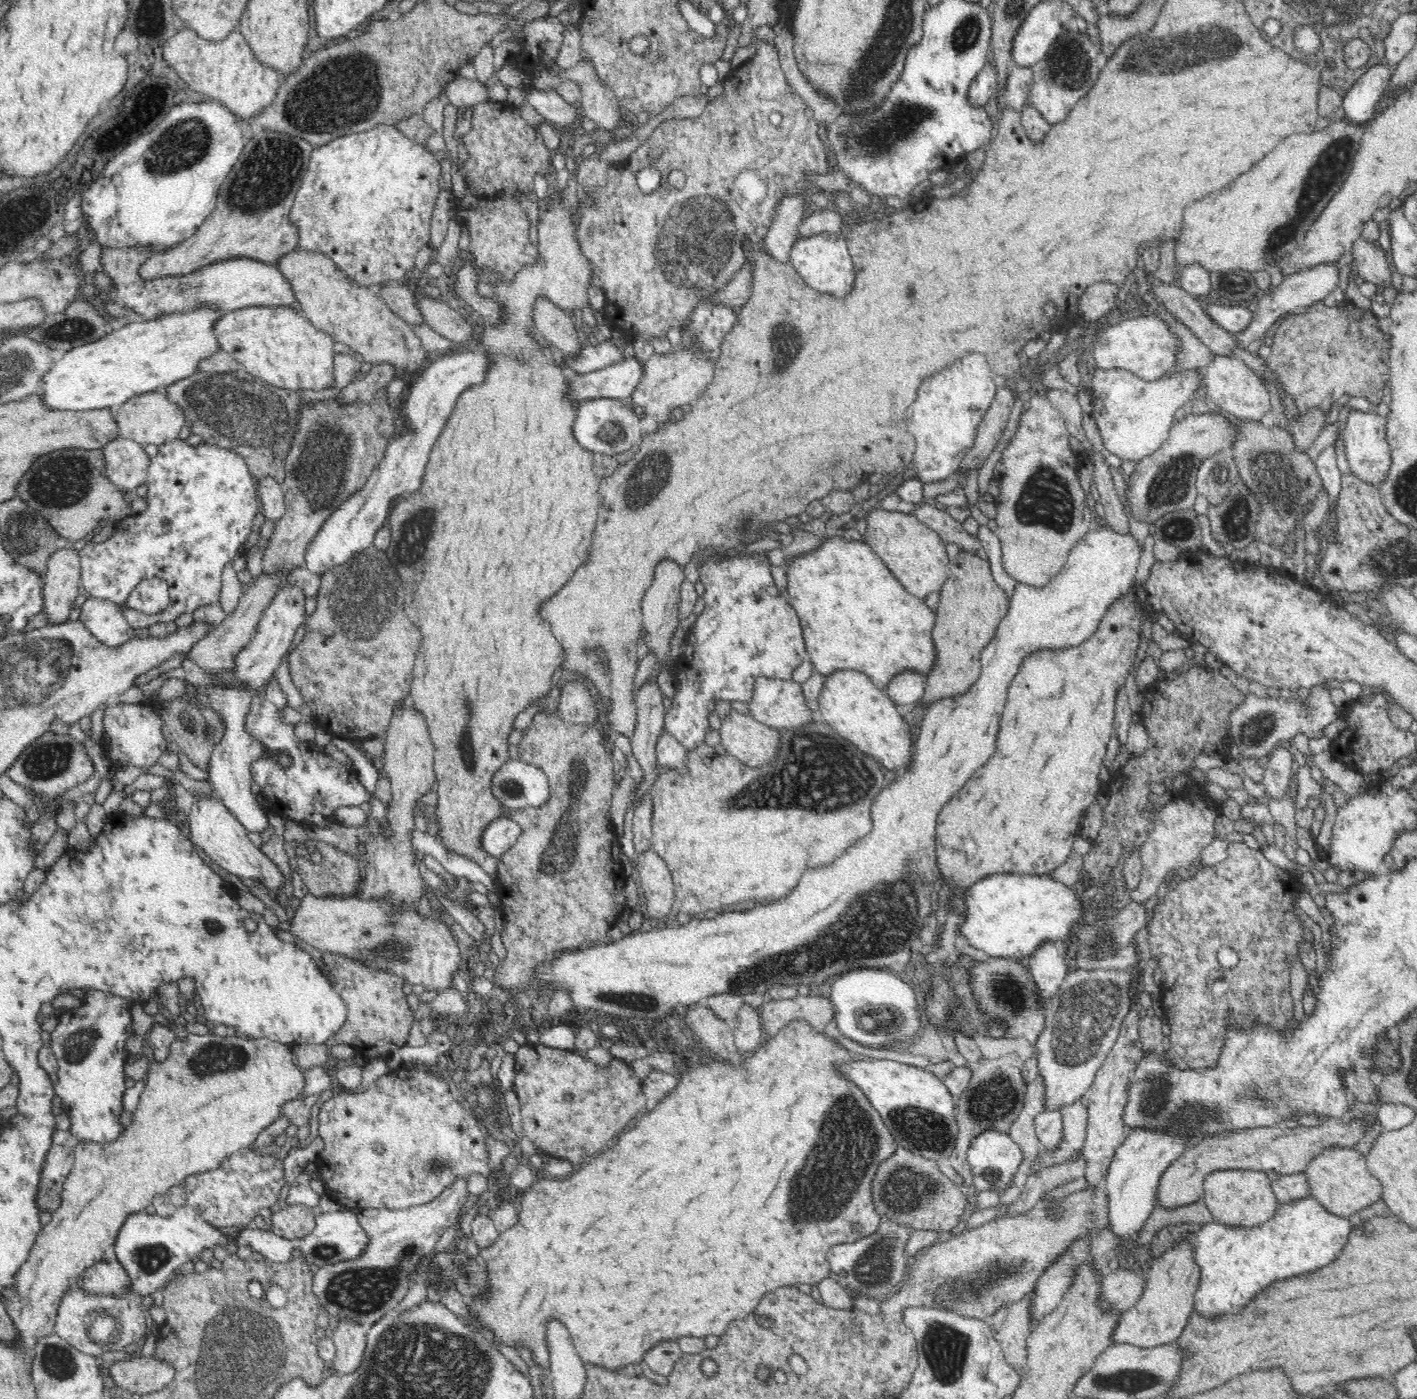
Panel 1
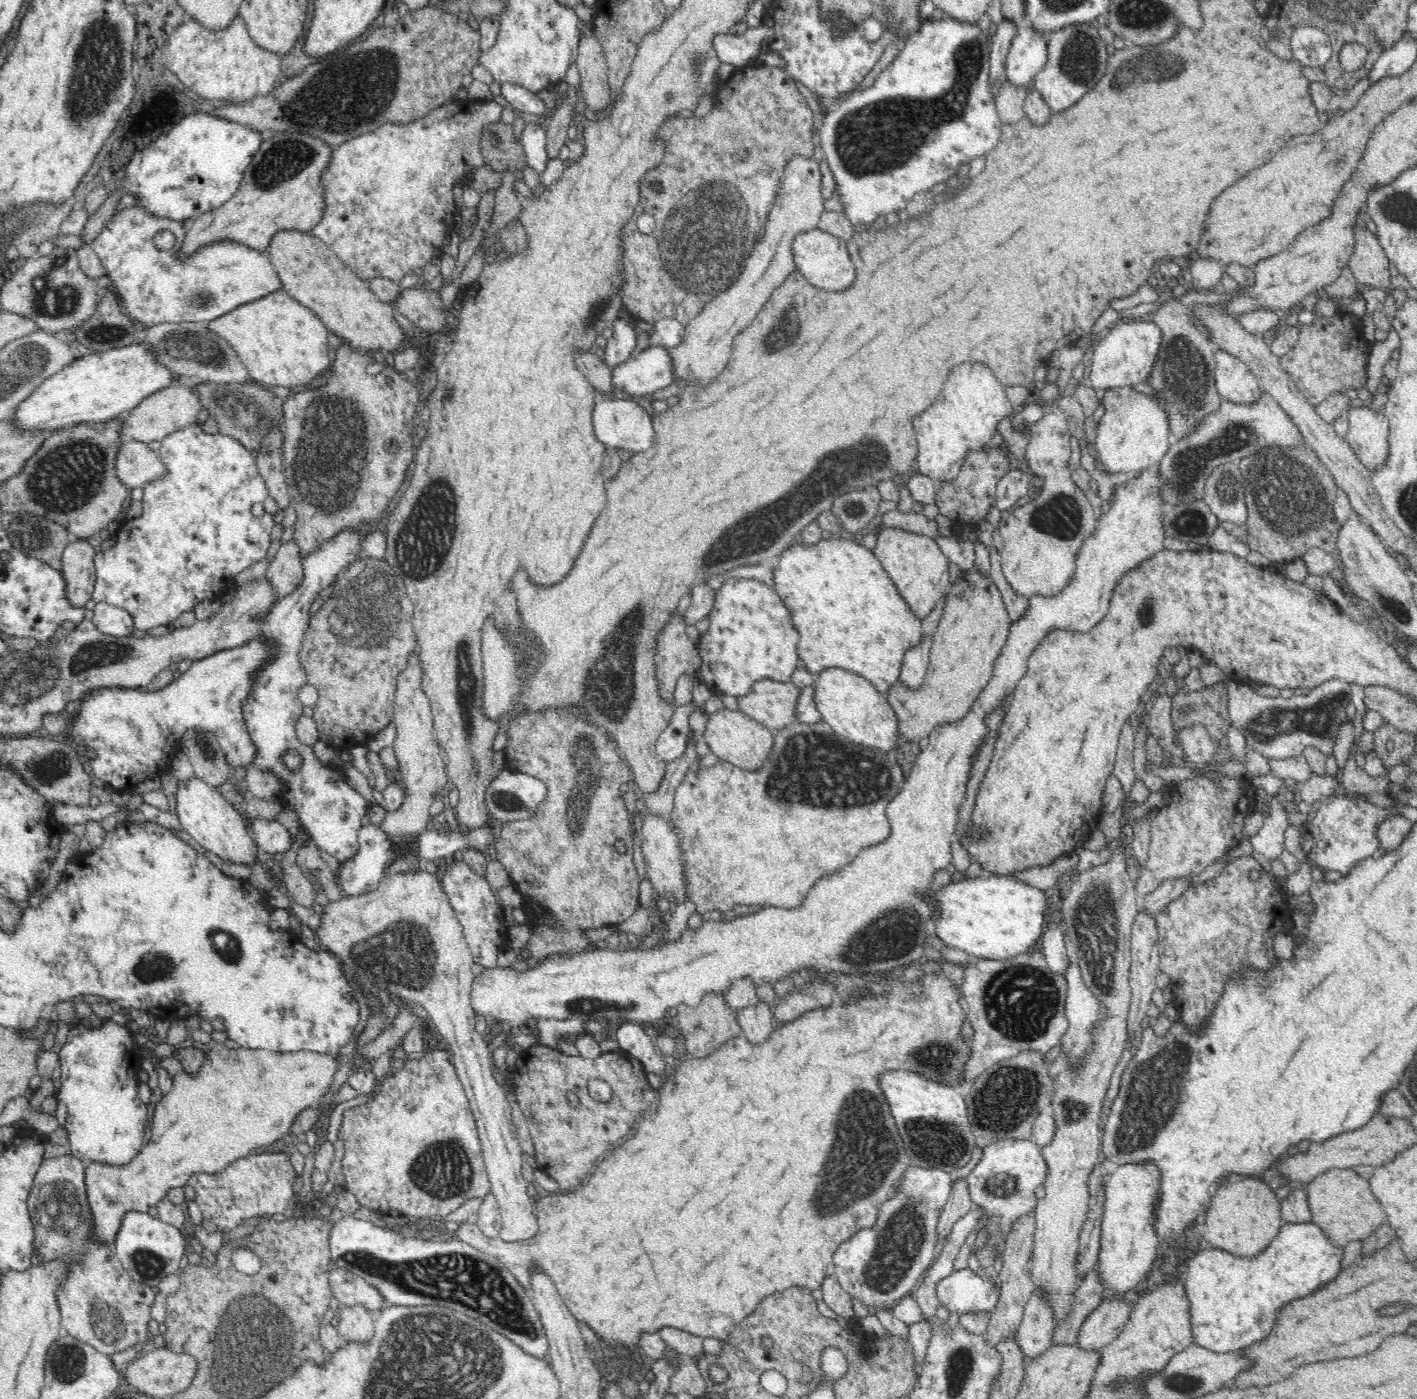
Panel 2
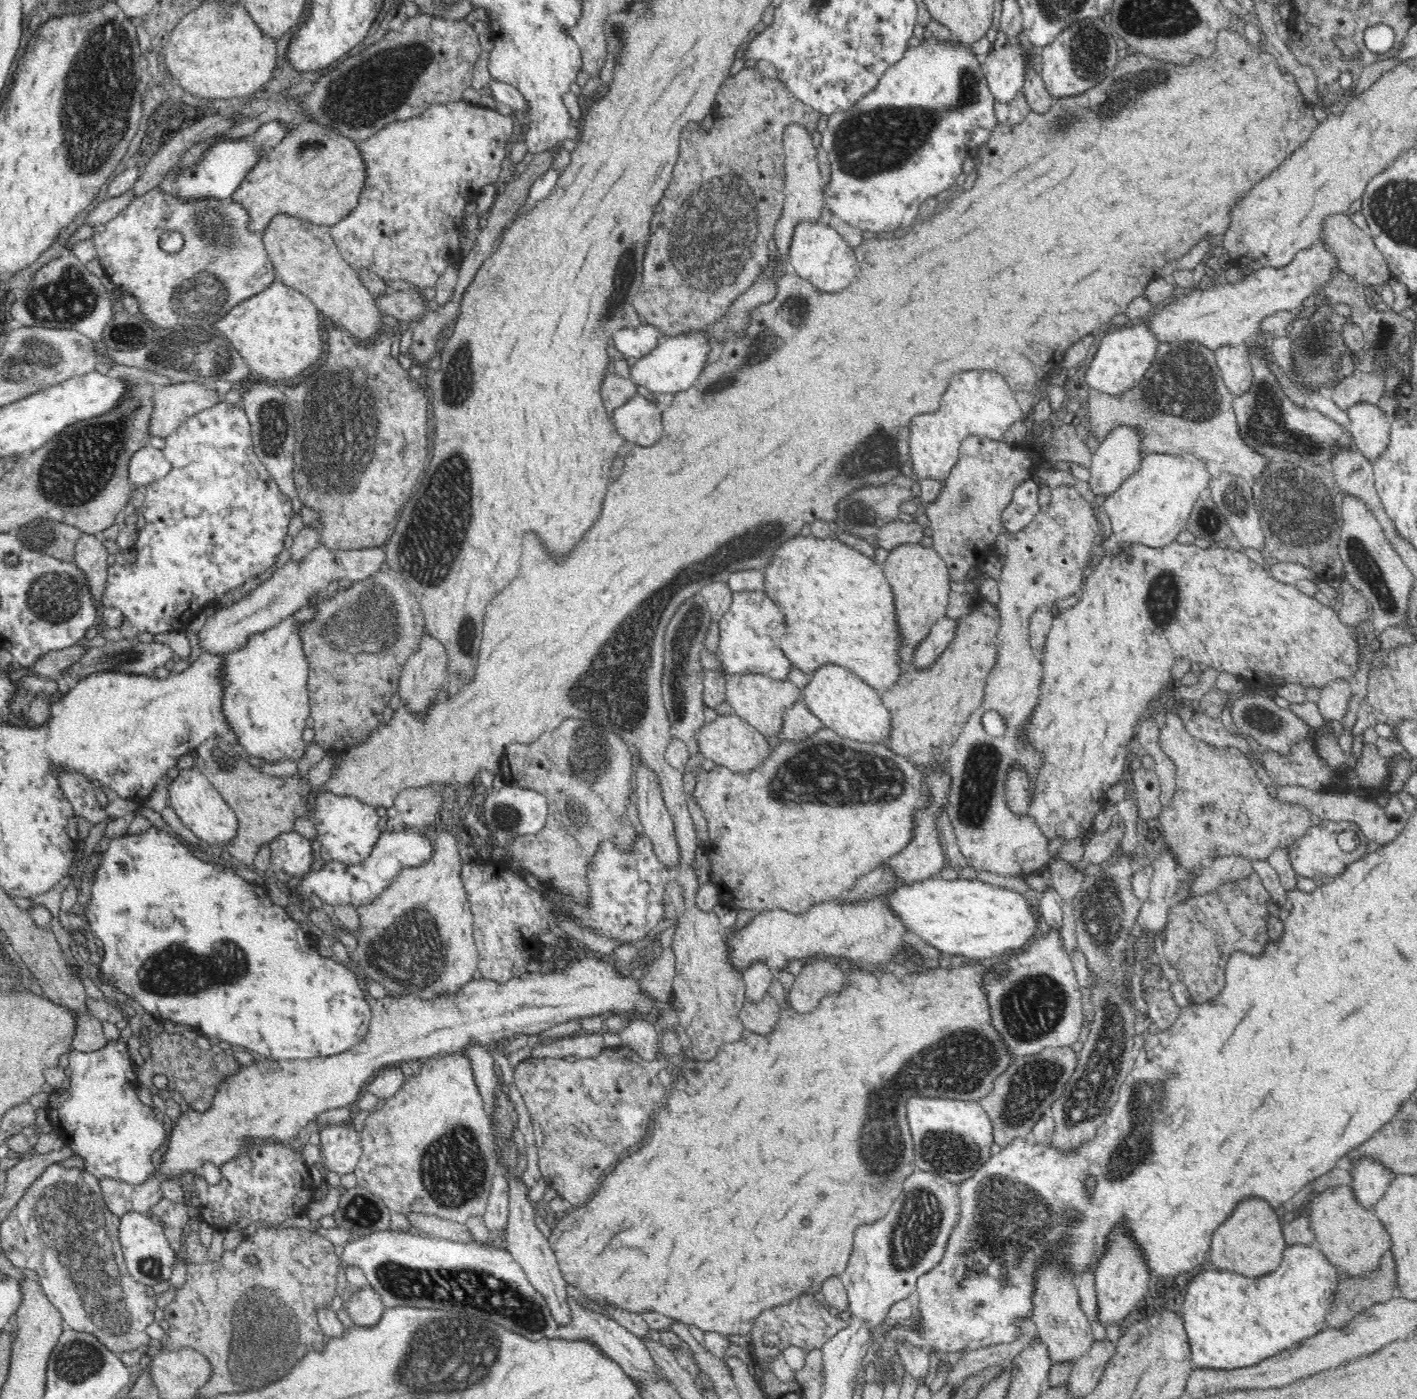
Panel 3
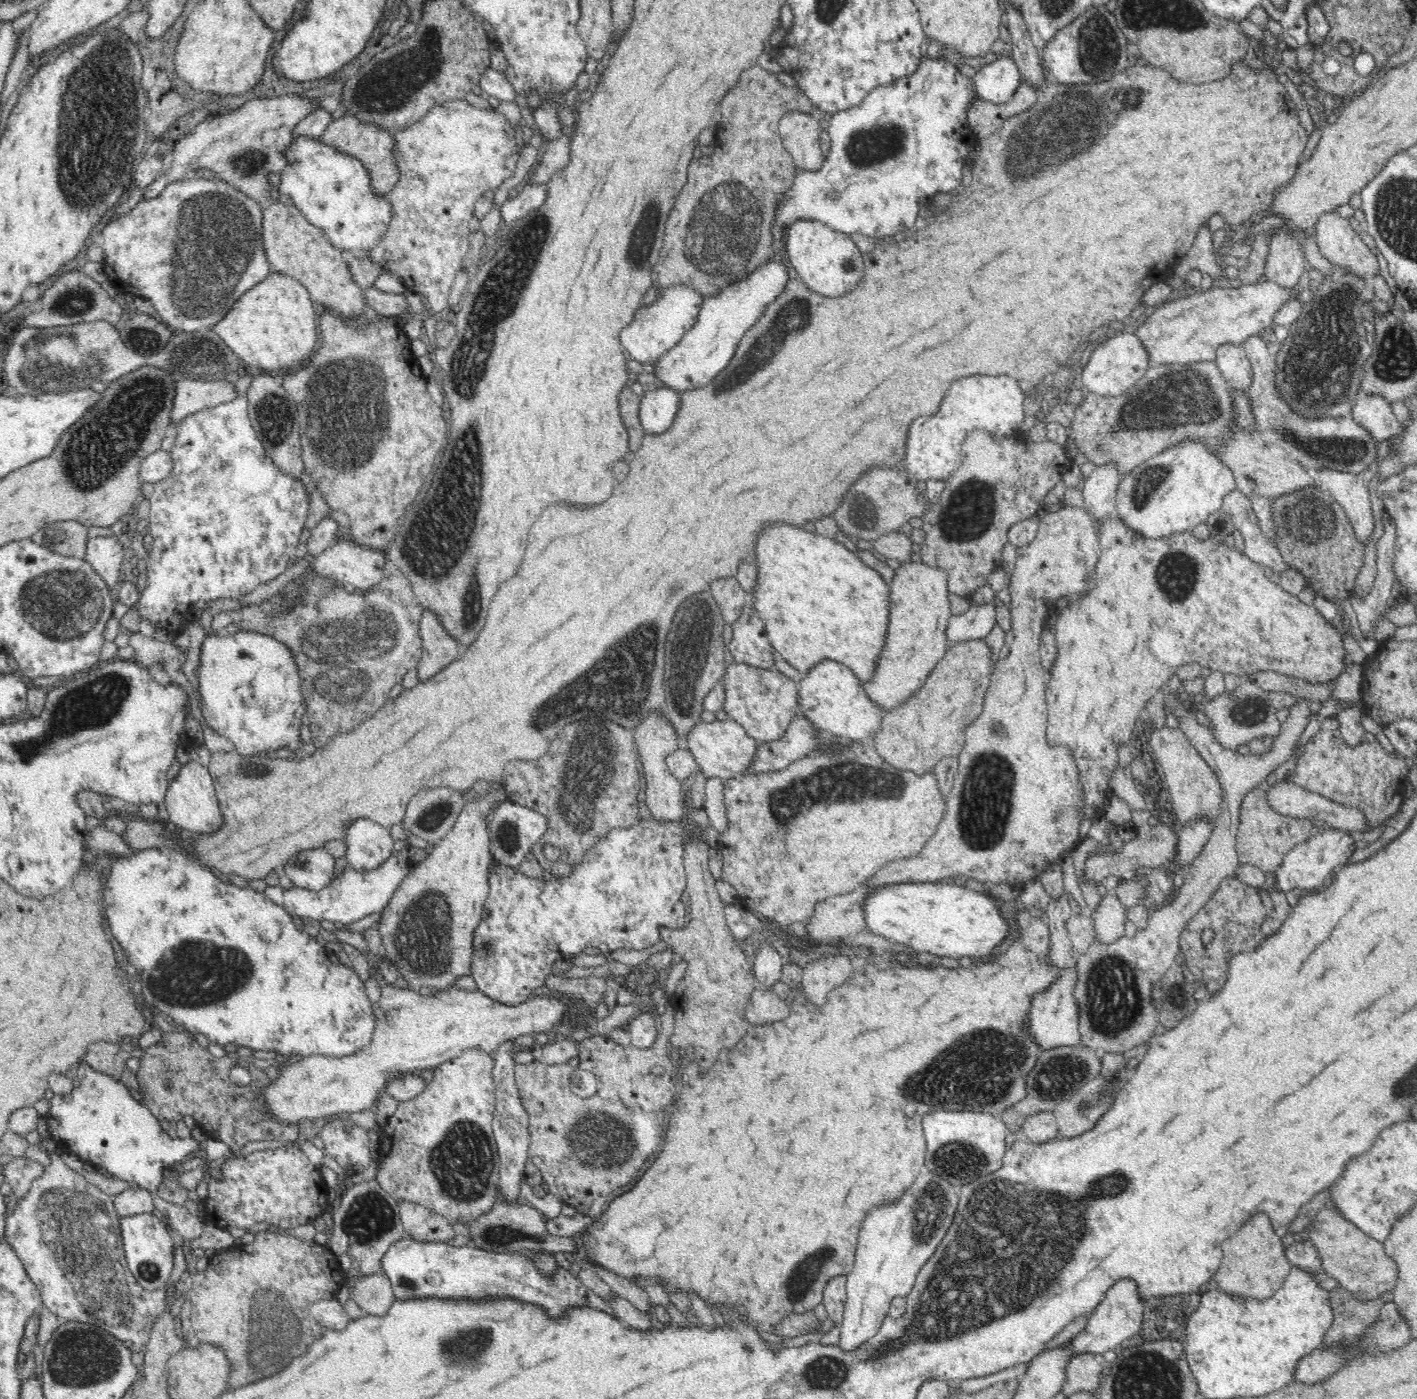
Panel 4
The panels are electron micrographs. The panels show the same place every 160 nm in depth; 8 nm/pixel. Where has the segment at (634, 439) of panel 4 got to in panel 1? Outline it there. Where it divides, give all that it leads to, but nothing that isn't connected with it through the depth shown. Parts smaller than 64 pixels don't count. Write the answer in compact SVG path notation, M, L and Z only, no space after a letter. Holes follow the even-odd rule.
M538 296L534 302L534 330L540 332L548 342L551 342L564 356L576 356L584 342L580 342L576 325L561 308L552 304L545 296Z

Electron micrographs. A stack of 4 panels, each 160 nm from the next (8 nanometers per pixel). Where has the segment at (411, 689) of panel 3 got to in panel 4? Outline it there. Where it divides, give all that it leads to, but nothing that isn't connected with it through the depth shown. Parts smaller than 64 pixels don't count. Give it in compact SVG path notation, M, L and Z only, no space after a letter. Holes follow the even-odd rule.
M423 609L419 620L419 636L422 639L422 656L418 663L420 680L432 678L446 664L460 657L460 641L444 629L438 615L430 609Z

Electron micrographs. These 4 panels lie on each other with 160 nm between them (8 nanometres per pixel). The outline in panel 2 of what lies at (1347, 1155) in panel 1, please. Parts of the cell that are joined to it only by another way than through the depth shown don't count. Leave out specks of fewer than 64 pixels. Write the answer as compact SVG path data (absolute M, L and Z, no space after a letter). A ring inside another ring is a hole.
M1354 1167L1329 1169L1318 1174L1308 1183L1307 1197L1313 1223L1340 1248L1346 1248L1350 1242L1366 1240L1386 1222L1382 1206L1370 1196L1368 1182L1356 1173Z

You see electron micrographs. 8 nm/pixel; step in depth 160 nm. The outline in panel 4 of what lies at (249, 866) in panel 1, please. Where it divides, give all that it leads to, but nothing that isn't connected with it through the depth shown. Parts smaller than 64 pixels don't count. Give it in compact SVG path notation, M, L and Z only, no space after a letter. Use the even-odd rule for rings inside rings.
M190 760L169 783L168 790L162 803L168 811L168 824L188 835L212 833L221 827L223 814L220 810L212 775L208 767Z

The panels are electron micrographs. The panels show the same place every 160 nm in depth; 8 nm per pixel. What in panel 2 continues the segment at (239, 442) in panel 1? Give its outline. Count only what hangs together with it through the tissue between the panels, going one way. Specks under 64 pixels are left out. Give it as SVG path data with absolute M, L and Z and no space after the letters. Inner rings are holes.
M202 382L202 384L195 384L192 390L201 399L201 404L208 411L209 418L217 420L219 434L238 440L253 453L262 448L262 438L266 438L270 430L281 431L284 419L283 406L278 406L278 402L274 402L274 394L270 394L270 390L260 390L258 382L256 386L248 382L222 385Z

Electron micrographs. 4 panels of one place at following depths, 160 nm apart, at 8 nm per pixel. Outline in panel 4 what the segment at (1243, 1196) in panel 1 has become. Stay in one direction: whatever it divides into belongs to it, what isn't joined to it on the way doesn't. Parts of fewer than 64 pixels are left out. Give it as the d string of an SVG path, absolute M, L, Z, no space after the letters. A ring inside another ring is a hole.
M1256 1214L1248 1224L1240 1226L1238 1232L1222 1244L1222 1252L1224 1252L1224 1262L1218 1274L1214 1276L1214 1282L1226 1294L1234 1296L1266 1300L1276 1294L1276 1290L1282 1286L1292 1268L1284 1256L1284 1245L1274 1233L1274 1227L1266 1214Z

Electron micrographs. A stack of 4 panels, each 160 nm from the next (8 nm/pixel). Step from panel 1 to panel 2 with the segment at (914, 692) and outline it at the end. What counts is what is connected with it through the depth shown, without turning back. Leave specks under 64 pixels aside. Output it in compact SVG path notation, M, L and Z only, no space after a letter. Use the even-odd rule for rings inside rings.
M922 632L918 646L914 646L906 652L901 664L900 676L898 676L900 683L904 683L909 688L918 688L925 681L932 646L932 635L928 636Z

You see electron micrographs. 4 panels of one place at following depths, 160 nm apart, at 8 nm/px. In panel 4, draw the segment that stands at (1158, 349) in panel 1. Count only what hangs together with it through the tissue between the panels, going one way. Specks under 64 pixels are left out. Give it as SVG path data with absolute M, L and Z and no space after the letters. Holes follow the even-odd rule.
M1112 332L1095 344L1095 349L1083 367L1082 383L1088 392L1102 397L1124 395L1149 370L1149 356L1145 346L1132 332Z

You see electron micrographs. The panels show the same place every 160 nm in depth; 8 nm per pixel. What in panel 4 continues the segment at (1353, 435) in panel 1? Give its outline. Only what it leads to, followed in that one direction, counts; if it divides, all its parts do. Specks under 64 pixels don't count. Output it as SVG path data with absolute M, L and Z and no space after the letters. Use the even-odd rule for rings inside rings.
M1359 396L1351 404L1349 417L1366 428L1377 442L1394 437L1400 430L1391 404L1382 396Z

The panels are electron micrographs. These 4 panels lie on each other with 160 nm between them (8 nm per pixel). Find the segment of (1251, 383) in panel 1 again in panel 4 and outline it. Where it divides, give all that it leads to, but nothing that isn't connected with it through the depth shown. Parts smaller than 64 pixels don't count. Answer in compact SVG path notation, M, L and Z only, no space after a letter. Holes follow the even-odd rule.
M1220 345L1215 352L1215 363L1231 388L1246 391L1253 380L1253 369L1241 345Z

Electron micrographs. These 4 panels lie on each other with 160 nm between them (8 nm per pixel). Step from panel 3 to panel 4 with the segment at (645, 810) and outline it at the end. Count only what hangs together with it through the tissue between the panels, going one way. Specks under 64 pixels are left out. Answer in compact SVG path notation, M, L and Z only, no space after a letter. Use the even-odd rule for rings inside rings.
M658 711L645 715L644 720L635 726L632 733L634 748L642 762L642 770L644 770L642 780L646 782L645 804L656 821L662 821L662 823L678 821L685 816L681 804L684 792L681 789L681 781L668 770L666 756L684 745L683 738L678 736L674 725L666 719L664 712L660 715Z

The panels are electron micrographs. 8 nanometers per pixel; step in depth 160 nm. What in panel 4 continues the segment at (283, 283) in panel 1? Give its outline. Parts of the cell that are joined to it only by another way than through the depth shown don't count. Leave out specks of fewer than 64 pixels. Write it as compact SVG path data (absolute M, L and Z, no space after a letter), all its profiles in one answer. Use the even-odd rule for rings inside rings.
M196 176L172 182L156 198L140 201L129 212L120 214L118 218L110 221L104 228L99 229L96 238L101 242L101 247L105 253L102 268L118 291L132 297L138 296L138 298L150 300L155 308L154 315L166 326L176 328L180 332L198 332L200 328L206 328L206 326L212 328L226 316L226 313L241 294L262 282L272 272L271 264L268 262L263 247L262 217L263 208L253 198L220 179L207 180Z

